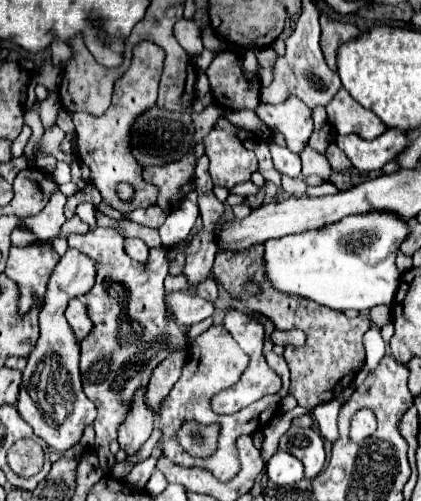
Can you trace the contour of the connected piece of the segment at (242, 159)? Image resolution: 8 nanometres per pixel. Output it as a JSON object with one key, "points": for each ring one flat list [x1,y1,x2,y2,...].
{"points":[[220,118,218,124,204,138,206,156,210,160,208,174,214,186,232,188,238,182,250,180,250,174,258,170,258,160,254,154,256,144,244,144,244,130,230,126,226,118]]}

